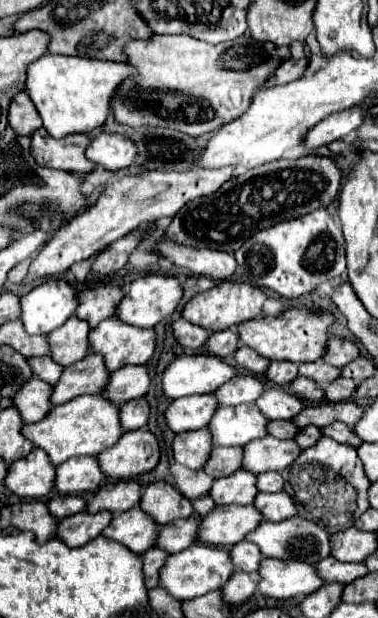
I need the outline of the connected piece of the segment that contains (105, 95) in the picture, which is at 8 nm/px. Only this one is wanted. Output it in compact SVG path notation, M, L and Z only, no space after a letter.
M66 55L40 57L28 67L26 91L44 121L44 129L52 137L66 137L72 133L90 133L92 129L102 127L110 115L110 103L116 97L118 87L134 75L136 69L128 63Z

